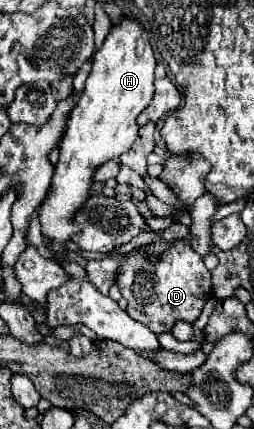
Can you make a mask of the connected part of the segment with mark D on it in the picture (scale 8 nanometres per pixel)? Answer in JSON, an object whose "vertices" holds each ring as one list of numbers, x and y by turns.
{"vertices":[[177,241,159,255,155,261,149,261,143,251,135,253,123,269,119,269,117,285,121,295,127,299,127,313,147,325,155,335,169,333,177,321,195,323,201,315,203,305,211,297,211,271,203,265,203,257,191,249,189,243]]}

